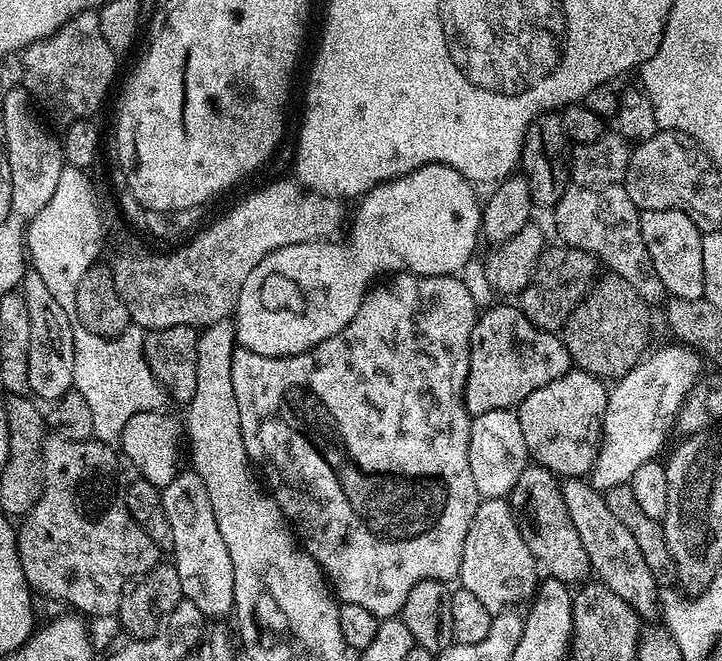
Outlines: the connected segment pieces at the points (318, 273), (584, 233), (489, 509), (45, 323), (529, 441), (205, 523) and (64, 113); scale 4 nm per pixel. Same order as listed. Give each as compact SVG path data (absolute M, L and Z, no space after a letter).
M424 164L397 180L380 185L380 212L376 209L375 195L365 195L359 201L356 224L364 229L353 238L352 244L313 242L271 252L250 270L250 278L242 282L242 294L238 294L234 313L237 345L263 356L297 356L338 334L338 330L352 321L379 272L413 276L460 274L476 252L476 239L479 241L482 236L482 204L479 199L476 201L476 192L472 188L475 188L473 181L467 180L449 164Z
M570 186L562 194L556 204L556 232L568 243L569 249L586 250L595 256L601 265L604 264L609 273L626 278L634 290L649 306L663 305L666 293L662 286L662 278L658 278L658 270L654 270L654 262L650 258L650 250L646 250L646 242L640 229L641 209L630 202L630 194L626 194L623 186L615 188L578 188Z
M481 499L466 534L466 546L462 550L462 566L458 577L459 587L470 590L481 599L482 606L494 614L511 609L512 604L531 601L538 587L538 576L528 572L534 568L532 551L520 533L520 521L507 499Z
M34 270L24 273L24 282L22 285L22 295L26 302L26 314L30 314L30 386L29 393L37 401L51 402L62 398L67 392L73 391L74 388L74 330L72 329L74 320L58 306L58 302L50 290L46 290L46 282L42 282L42 274Z
M579 370L566 373L550 382L550 386L542 386L542 390L534 390L518 406L529 457L539 467L555 472L557 477L587 477L600 450L608 393L605 381Z
M194 470L187 471L181 471L173 476L162 490L166 518L170 518L170 530L174 530L174 546L170 556L178 570L178 578L182 582L184 599L196 603L204 612L205 617L224 616L227 612L229 615L234 608L234 566L230 562L230 550L226 550L222 530L218 530L218 522L210 506L210 494L202 478Z
M92 10L78 13L67 20L53 36L48 36L47 39L25 48L22 59L24 59L23 87L28 89L29 96L39 107L41 104L54 119L64 120L65 125L97 115L95 112L103 106L104 99L108 96L108 87L116 76L116 62L118 62L118 56L106 46L106 41L102 38L99 18Z

